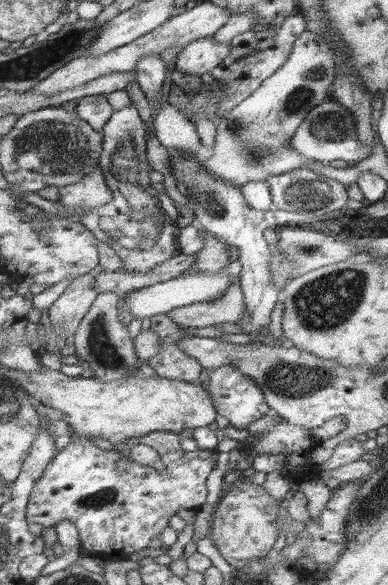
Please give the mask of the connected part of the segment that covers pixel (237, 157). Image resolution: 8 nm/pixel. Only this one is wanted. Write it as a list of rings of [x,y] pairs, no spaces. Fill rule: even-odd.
[[[305,31],[295,41],[291,56],[277,71],[276,75],[269,77],[262,87],[259,87],[248,99],[231,108],[225,116],[215,118],[218,125],[217,139],[215,141],[214,154],[204,163],[204,167],[217,178],[223,178],[231,184],[243,187],[249,182],[268,180],[271,176],[281,175],[304,166],[319,163],[298,153],[292,147],[291,139],[295,137],[297,129],[313,109],[332,98],[333,84],[338,77],[336,69],[336,57],[327,41],[323,41],[315,32]]]

